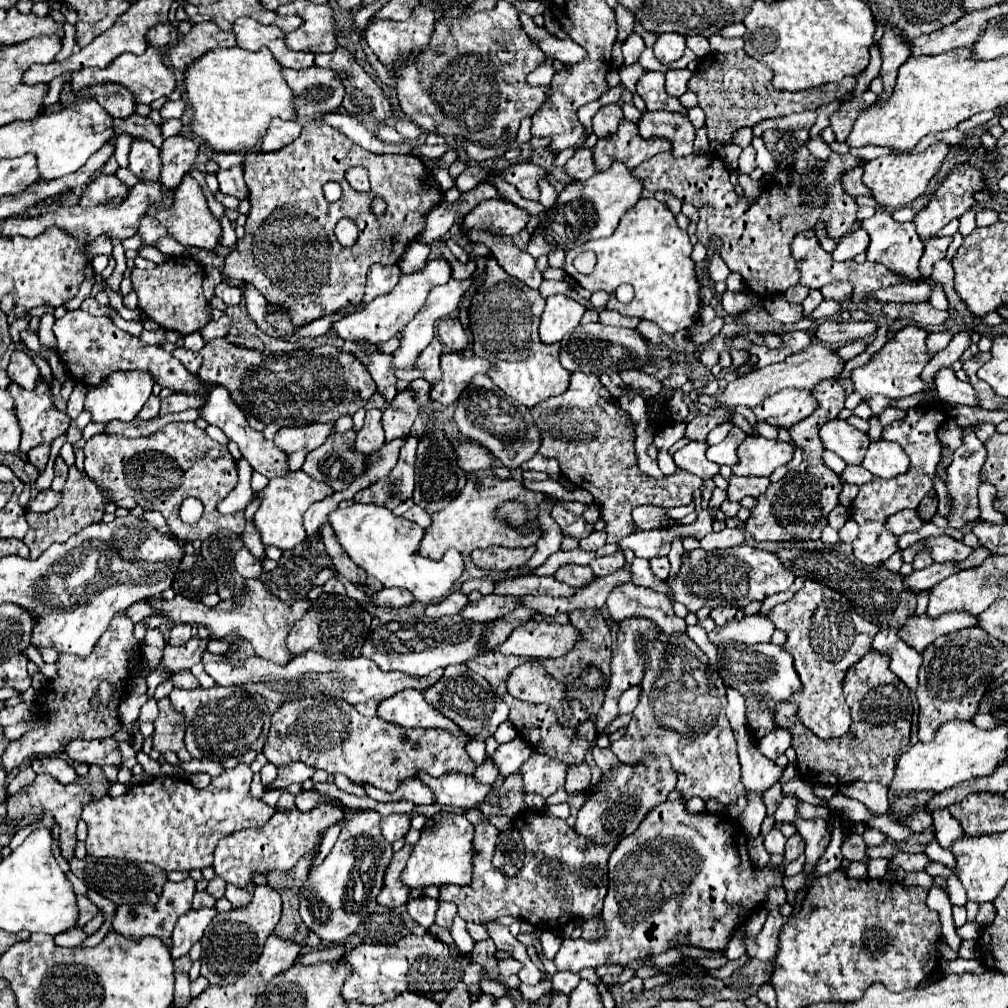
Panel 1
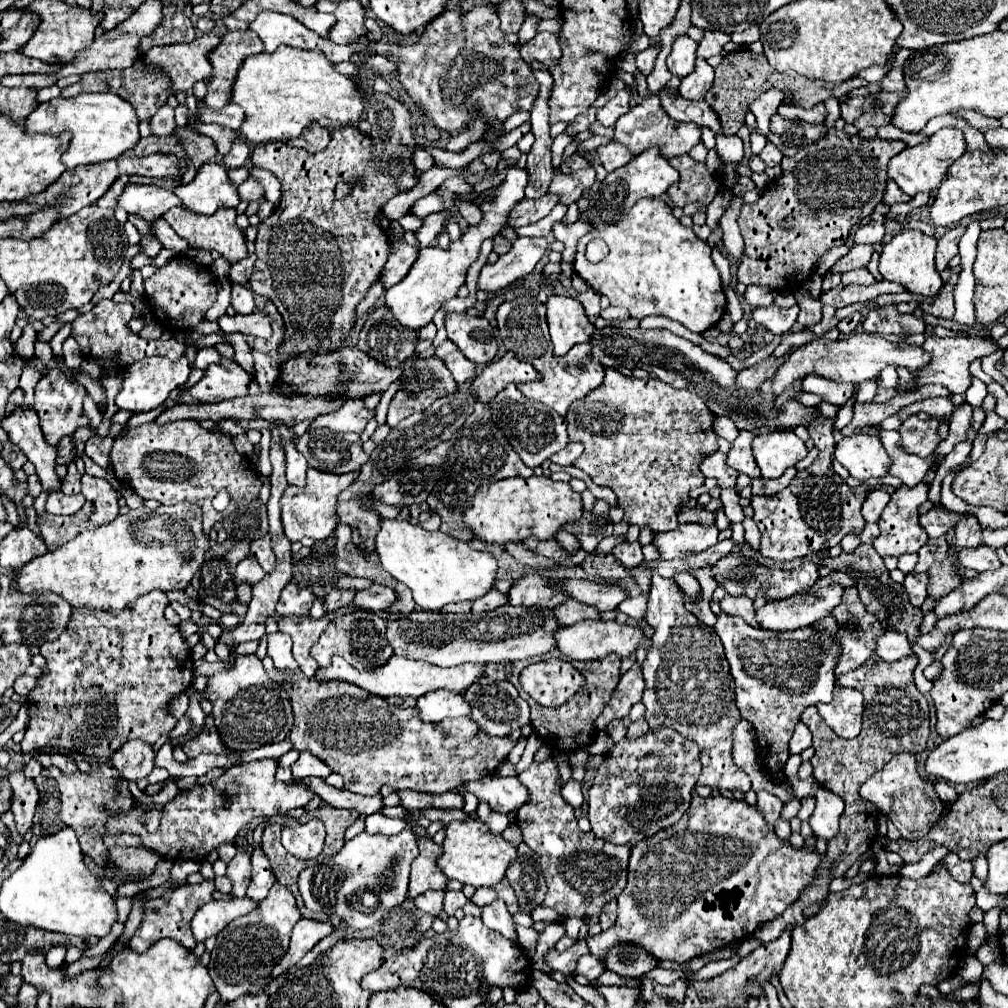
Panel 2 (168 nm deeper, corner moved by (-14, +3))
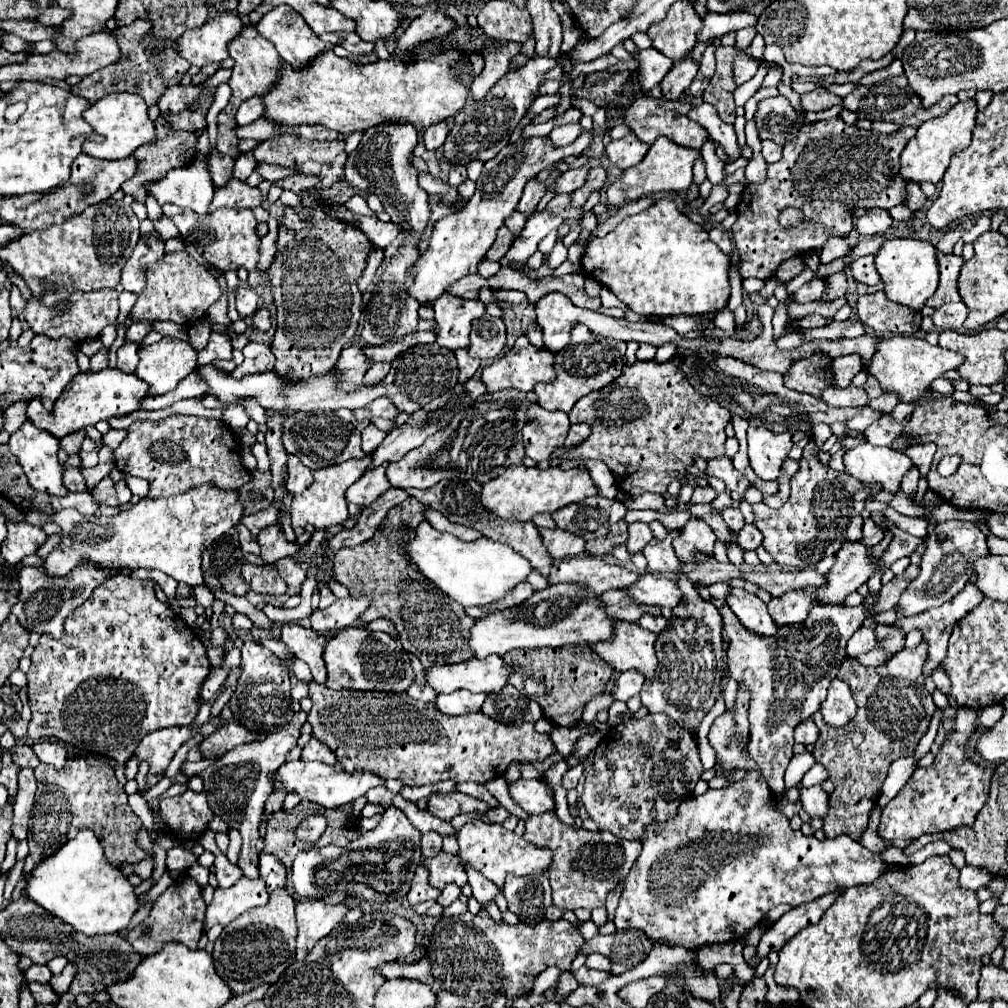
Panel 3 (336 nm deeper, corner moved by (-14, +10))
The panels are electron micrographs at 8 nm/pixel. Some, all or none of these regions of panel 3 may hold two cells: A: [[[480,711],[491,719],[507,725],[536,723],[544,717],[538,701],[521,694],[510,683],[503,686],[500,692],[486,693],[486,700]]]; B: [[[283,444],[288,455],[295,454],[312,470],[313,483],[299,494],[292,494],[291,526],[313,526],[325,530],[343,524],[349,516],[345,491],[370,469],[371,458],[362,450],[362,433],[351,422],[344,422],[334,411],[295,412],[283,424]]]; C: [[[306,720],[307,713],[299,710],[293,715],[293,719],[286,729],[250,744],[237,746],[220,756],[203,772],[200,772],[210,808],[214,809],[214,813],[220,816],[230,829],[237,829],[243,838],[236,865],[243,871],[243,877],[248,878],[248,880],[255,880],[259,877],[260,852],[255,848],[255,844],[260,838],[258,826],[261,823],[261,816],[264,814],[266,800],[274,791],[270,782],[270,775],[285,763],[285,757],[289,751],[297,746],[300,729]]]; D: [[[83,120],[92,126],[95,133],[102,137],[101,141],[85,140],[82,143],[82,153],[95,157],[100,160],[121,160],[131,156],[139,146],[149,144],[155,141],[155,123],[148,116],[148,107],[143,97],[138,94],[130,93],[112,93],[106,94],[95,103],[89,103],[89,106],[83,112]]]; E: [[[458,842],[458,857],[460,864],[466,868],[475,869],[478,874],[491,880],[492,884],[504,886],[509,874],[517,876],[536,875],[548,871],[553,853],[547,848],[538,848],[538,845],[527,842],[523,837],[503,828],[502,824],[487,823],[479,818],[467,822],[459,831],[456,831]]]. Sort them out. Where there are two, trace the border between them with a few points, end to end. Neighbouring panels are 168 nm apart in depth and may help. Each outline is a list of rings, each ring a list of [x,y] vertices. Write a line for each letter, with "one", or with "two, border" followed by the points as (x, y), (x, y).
A: one
B: two, border (368, 455), (362, 458), (349, 458), (341, 463), (312, 471)
C: one
D: one
E: one

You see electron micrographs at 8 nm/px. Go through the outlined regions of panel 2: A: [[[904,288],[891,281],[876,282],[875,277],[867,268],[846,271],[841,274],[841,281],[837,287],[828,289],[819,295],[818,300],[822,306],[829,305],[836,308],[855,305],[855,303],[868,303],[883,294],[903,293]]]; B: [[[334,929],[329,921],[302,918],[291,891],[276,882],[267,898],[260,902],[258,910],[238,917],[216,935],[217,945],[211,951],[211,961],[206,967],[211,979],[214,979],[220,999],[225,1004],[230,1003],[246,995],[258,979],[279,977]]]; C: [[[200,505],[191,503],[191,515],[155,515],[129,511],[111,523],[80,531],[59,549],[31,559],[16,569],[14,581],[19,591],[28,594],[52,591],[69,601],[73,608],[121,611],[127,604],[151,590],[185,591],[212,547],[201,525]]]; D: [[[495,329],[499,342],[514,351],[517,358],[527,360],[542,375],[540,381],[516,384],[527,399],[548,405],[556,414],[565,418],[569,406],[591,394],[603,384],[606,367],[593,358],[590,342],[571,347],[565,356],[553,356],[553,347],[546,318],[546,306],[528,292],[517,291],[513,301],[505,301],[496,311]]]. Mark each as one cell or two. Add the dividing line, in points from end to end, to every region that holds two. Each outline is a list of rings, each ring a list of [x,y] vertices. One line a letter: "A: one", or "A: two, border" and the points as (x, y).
A: two, border (840, 282), (843, 284), (856, 283), (865, 285), (875, 282)
B: two, border (302, 918), (292, 927), (288, 949), (271, 970), (269, 976)
C: one
D: one

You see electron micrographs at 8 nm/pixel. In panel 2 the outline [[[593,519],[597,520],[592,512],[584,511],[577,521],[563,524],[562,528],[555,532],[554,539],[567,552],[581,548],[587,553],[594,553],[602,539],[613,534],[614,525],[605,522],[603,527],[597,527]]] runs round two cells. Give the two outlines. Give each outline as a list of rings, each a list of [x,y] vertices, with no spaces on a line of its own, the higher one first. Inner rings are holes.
[[[584,511],[583,516],[577,521],[562,526],[575,536],[579,541],[580,548],[587,553],[594,553],[597,545],[601,543],[602,539],[612,535],[614,529],[614,525],[609,522],[605,522],[606,525],[603,527],[597,527],[593,519],[597,520],[592,512]]]
[[[565,528],[559,529],[555,532],[554,539],[556,539],[567,552],[574,552],[580,548],[579,541],[576,540],[575,536],[569,531],[566,531]]]

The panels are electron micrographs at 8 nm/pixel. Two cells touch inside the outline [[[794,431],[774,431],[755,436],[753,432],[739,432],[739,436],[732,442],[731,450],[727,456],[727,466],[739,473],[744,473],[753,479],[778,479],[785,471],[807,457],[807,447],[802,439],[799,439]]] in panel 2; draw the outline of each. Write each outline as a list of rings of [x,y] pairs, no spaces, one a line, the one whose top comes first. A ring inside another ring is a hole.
[[[743,431],[739,432],[739,436],[732,442],[731,450],[727,456],[727,466],[731,467],[739,473],[744,473],[753,479],[761,479],[761,471],[755,462],[752,454],[751,442],[756,436],[753,432]]]
[[[774,431],[774,433],[761,434],[753,438],[751,442],[752,454],[764,479],[778,479],[785,471],[807,457],[807,447],[802,439],[799,439],[794,431]]]

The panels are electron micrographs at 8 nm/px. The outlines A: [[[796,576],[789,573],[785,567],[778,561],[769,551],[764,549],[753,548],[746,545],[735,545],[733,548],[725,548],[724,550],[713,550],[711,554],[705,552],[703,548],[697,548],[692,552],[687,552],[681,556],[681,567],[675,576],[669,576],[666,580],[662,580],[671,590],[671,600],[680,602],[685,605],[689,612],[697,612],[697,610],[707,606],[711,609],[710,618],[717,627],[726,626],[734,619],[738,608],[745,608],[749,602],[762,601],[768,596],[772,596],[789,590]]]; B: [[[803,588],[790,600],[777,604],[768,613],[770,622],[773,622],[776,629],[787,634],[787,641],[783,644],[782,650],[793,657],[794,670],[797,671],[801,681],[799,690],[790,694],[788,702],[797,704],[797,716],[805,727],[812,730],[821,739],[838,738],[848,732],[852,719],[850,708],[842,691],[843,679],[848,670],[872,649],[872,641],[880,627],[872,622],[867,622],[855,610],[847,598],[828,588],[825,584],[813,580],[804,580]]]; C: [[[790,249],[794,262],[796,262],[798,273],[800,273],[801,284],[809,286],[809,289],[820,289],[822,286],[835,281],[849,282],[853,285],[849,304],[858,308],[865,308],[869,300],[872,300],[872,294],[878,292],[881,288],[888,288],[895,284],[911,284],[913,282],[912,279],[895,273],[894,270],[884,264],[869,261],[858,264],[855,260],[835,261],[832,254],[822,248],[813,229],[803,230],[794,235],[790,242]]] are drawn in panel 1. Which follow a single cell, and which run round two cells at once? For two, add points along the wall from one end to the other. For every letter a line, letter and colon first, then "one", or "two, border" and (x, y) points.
A: two, border (737, 608), (733, 605), (725, 605), (711, 609)
B: one
C: one

